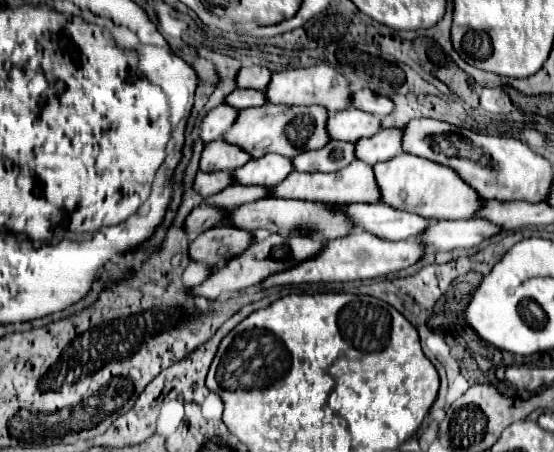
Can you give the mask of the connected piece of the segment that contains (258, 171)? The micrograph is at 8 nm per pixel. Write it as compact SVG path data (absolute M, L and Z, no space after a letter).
M264 155L260 159L250 159L246 165L234 169L232 181L234 185L262 185L262 187L272 187L284 181L288 173L292 171L292 161L280 155Z

